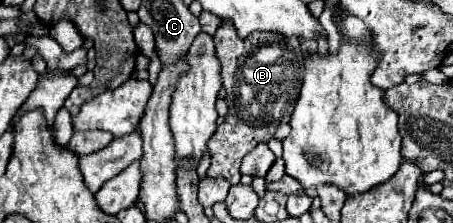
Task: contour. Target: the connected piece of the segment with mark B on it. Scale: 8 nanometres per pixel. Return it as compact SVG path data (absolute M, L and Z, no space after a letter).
M222 24L214 34L216 54L222 62L222 80L226 88L228 114L210 138L208 150L212 154L212 166L208 174L226 178L230 184L240 182L240 162L260 142L274 138L278 122L290 120L296 98L302 86L304 54L296 36L278 36L272 32L256 32L254 36L240 38L232 24Z

